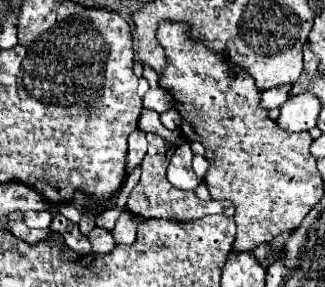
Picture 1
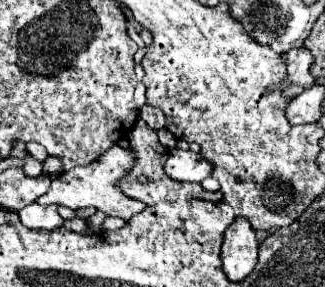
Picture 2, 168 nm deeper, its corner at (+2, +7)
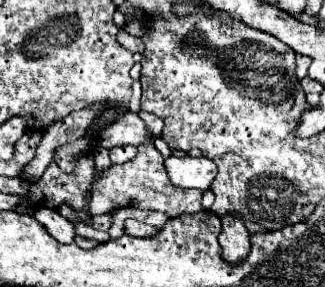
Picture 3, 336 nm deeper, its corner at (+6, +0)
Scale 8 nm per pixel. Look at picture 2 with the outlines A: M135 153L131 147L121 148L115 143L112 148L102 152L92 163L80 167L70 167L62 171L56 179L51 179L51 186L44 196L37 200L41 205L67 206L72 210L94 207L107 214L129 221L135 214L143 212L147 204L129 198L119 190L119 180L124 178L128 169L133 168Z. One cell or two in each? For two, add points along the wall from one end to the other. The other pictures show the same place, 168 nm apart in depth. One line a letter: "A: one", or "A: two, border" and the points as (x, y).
A: one

